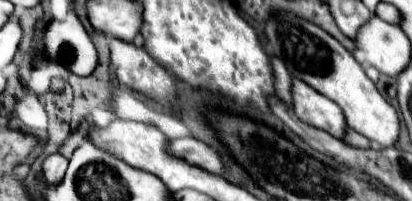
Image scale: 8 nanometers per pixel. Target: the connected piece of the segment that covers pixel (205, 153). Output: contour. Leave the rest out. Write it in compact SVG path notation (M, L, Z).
M185 137L185 139L171 139L169 143L169 151L175 153L177 157L193 163L193 165L199 165L211 173L217 173L221 175L225 165L222 162L222 158L219 156L219 149L195 139L195 137Z

